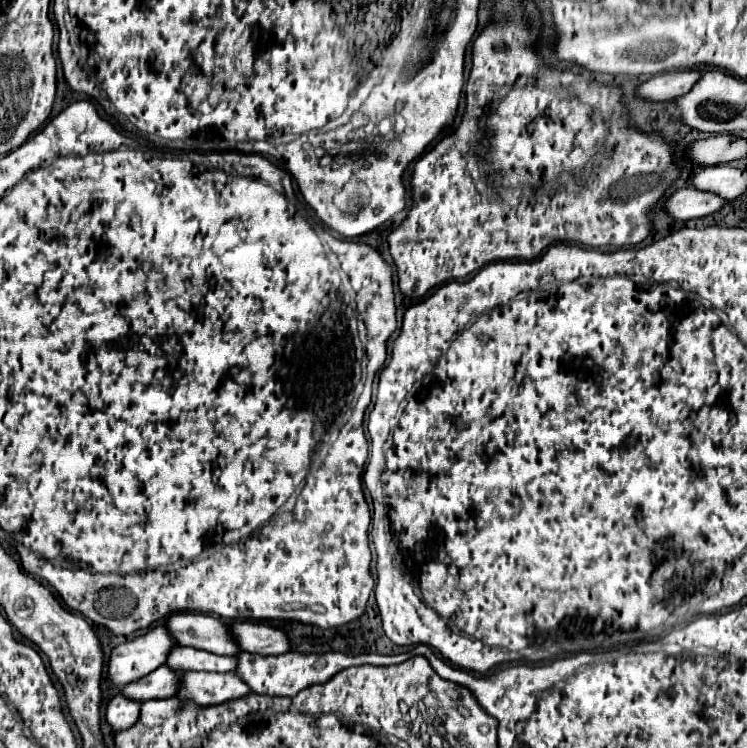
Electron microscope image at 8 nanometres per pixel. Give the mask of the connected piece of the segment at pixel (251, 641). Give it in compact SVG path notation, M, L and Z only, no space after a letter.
M233 623L231 631L235 633L239 647L247 653L281 655L291 651L291 641L287 633L265 623Z

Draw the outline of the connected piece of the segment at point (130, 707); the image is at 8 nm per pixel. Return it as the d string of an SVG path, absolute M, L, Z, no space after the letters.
M119 693L111 699L107 707L107 721L115 731L121 731L135 725L139 719L139 713L141 713L141 701L127 699L125 695Z

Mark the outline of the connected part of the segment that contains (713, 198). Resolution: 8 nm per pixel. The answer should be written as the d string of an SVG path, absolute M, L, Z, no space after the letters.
M679 189L667 201L667 211L669 215L685 221L685 219L713 215L729 203L731 203L729 199L723 199L717 193L699 191L699 189Z

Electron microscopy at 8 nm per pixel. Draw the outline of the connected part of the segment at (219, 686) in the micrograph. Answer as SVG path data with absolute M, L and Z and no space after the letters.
M187 671L181 681L177 697L181 701L193 699L199 705L227 703L239 697L247 697L251 687L237 673L195 673Z

